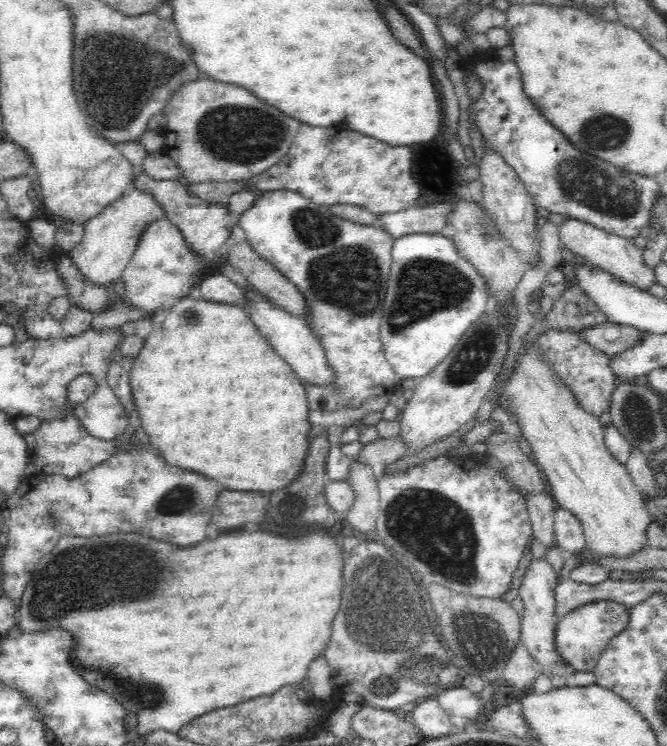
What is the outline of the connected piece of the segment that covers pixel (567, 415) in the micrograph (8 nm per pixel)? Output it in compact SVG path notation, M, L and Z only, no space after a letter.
M536 342L517 356L515 369L505 382L498 404L508 405L517 413L522 422L522 434L532 450L531 457L536 460L548 481L549 492L556 499L557 506L567 509L583 528L586 540L586 554L576 556L566 554L564 566L557 572L557 580L568 580L568 574L583 563L602 561L603 559L630 559L644 550L650 549L646 532L650 522L647 500L635 487L627 468L618 462L605 445L603 427L598 417L588 414L579 407L574 395L561 383L549 366L539 358Z

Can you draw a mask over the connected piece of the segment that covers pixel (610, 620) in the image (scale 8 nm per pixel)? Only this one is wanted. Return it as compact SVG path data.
M598 600L577 607L557 622L558 651L566 661L570 661L576 667L577 672L590 672L598 664L610 640L628 628L630 614L630 607L612 600Z

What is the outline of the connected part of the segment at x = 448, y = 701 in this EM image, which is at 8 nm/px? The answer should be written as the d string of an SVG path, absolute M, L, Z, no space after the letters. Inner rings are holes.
M463 687L449 689L446 693L436 696L440 707L450 716L464 716L468 720L476 720L487 708L478 699L477 694Z

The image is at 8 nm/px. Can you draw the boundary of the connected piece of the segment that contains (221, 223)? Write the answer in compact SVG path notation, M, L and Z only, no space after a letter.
M142 172L137 174L134 187L151 192L159 204L164 206L166 218L180 228L186 241L190 243L190 247L202 255L210 256L216 252L231 234L230 230L234 228L234 224L237 223L237 217L230 212L229 202L205 200L193 194L189 190L189 185L184 186L172 180L152 180Z

